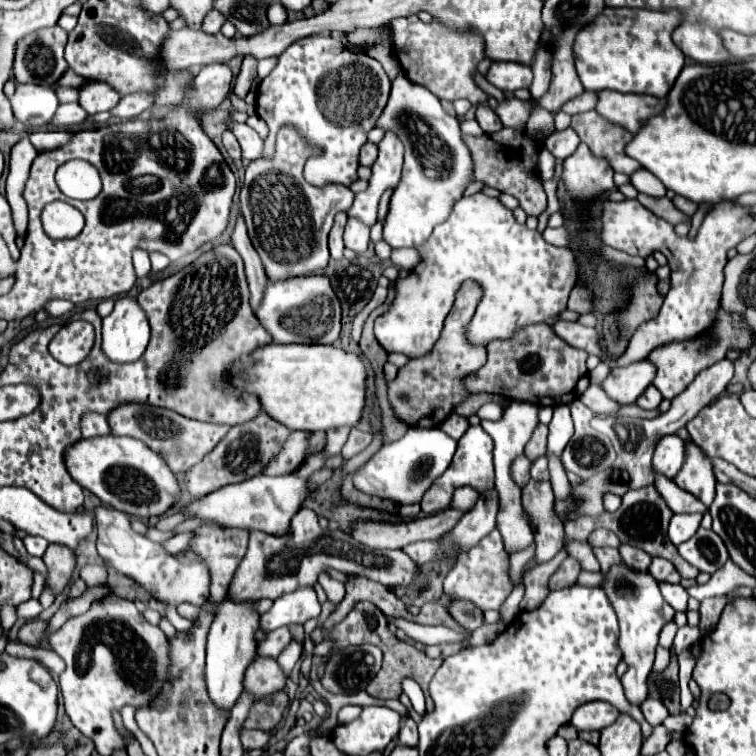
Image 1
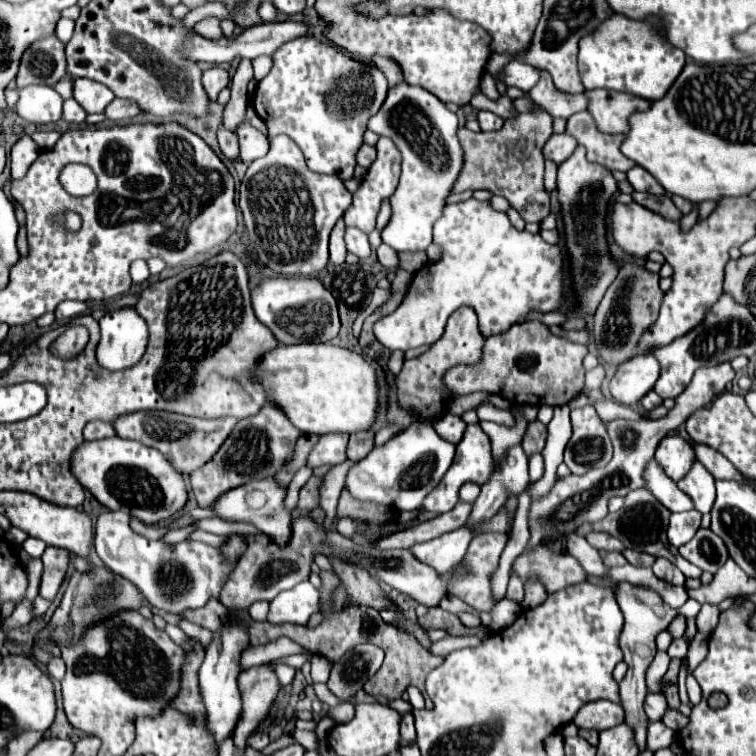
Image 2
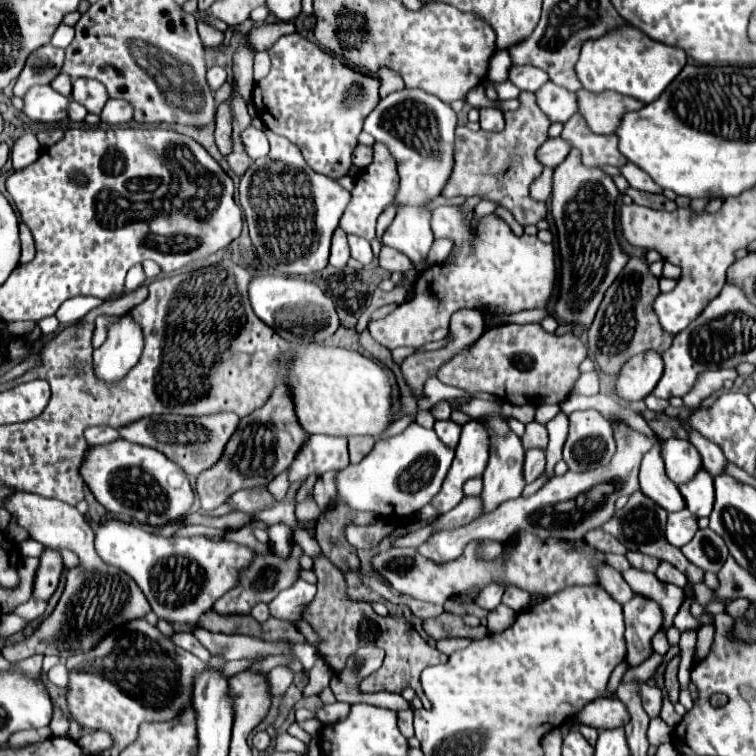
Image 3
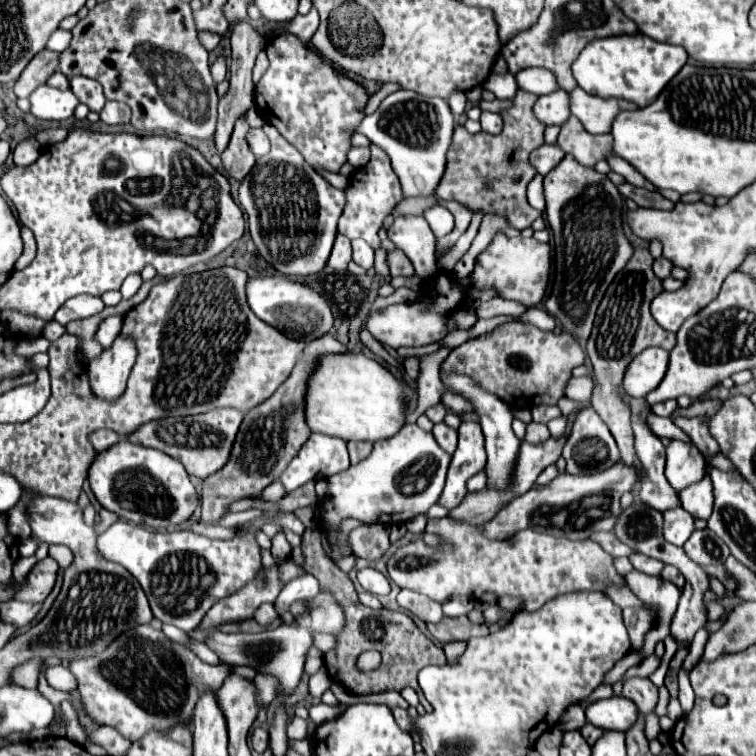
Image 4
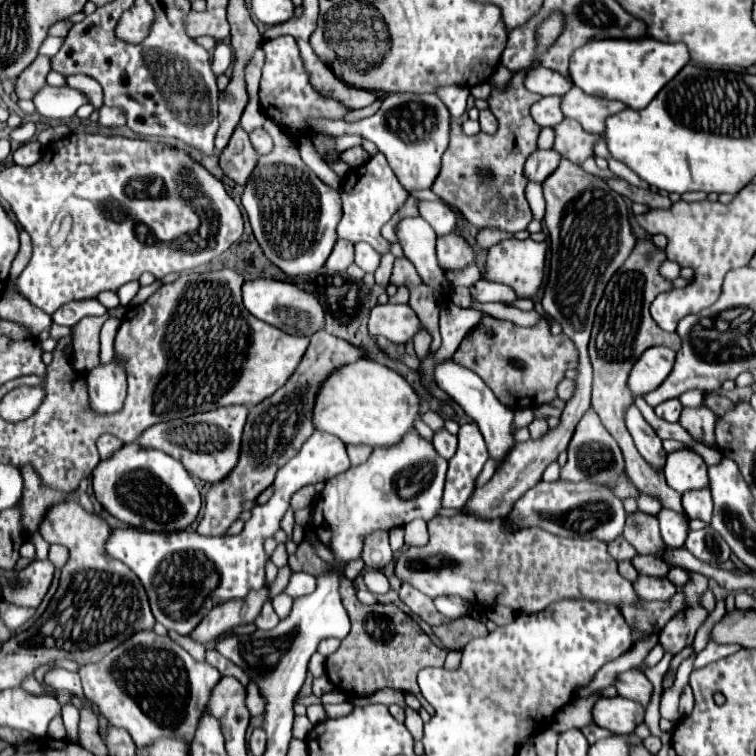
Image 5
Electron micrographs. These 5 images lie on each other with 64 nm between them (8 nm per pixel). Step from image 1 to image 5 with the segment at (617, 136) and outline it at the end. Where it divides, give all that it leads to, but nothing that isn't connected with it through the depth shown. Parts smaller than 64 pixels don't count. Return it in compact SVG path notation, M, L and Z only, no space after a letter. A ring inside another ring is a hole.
M564 118L558 126L554 126L554 132L556 132L554 150L562 158L572 160L574 164L582 164L586 158L594 156L592 146L594 146L598 136L584 132L582 126L578 126L576 120Z

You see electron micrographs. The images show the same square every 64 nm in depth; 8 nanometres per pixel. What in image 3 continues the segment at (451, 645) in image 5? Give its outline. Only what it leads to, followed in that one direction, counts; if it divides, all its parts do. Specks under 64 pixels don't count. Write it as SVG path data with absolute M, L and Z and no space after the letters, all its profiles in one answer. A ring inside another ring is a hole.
M444 612L442 616L438 616L434 620L426 620L424 630L434 640L442 640L442 638L482 638L482 636L488 634L486 626L472 628L462 620L462 616L448 614L448 612Z

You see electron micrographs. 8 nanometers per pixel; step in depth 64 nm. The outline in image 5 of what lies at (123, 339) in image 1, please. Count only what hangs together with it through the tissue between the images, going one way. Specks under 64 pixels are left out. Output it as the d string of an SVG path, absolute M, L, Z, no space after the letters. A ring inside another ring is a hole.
M112 360L106 366L96 366L86 376L92 412L104 416L122 410L126 398L126 374L120 362Z

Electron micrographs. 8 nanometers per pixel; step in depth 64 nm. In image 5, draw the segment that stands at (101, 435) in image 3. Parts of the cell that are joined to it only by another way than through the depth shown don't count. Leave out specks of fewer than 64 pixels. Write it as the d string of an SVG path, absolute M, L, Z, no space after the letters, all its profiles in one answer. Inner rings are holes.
M104 434L98 438L96 442L98 446L98 452L100 452L100 458L102 460L108 460L114 452L118 452L122 448L122 442L116 438L116 436L110 436L110 434Z

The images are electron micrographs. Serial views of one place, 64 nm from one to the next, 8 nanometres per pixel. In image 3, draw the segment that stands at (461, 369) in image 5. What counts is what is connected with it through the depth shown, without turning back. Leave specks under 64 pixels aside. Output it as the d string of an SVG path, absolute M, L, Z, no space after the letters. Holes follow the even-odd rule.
M490 412L484 416L484 426L488 428L488 436L490 436L490 460L488 466L484 470L484 490L482 490L482 500L486 504L484 512L492 512L494 508L498 508L498 504L516 498L522 494L522 488L526 486L524 478L522 478L522 462L524 462L524 448L520 438L510 432L508 426L508 418L502 412Z

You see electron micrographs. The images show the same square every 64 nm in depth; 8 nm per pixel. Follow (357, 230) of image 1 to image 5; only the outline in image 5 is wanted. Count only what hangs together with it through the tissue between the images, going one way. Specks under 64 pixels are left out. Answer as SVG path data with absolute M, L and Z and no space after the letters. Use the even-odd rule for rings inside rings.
M360 242L360 244L356 244L356 264L358 264L364 272L374 274L376 268L380 266L380 254L374 252L374 248L370 248L370 244Z

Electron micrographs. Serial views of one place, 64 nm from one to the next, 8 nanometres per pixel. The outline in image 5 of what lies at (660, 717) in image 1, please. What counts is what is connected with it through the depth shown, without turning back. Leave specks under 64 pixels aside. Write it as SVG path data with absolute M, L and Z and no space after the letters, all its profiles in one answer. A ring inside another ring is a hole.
M626 670L626 672L622 672L614 680L614 686L616 686L620 696L636 700L636 702L648 706L648 700L650 700L650 694L652 694L652 684L648 682L648 678L644 676L642 670Z

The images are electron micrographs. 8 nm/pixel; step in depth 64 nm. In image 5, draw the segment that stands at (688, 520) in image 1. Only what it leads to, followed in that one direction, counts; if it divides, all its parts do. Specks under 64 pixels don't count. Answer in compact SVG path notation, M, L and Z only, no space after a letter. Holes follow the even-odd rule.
M662 510L658 514L658 524L660 524L660 534L666 546L670 548L680 548L684 546L684 540L688 536L688 522L670 510Z

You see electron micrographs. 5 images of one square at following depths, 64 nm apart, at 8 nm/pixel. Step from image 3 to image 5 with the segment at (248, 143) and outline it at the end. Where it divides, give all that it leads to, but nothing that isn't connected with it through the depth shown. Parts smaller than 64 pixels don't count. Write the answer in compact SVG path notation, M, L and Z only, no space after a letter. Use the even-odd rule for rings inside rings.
M264 128L254 130L250 134L250 140L252 140L252 144L254 144L254 148L256 148L258 154L268 154L274 148L274 144L272 144L272 140L270 140L270 136L268 136L268 132Z

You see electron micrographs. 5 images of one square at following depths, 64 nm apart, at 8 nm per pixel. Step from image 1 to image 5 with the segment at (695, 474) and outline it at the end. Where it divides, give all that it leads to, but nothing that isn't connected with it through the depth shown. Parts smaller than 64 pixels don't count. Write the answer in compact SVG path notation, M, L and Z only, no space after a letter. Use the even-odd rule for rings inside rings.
M692 490L692 492L686 492L682 496L682 506L684 506L684 512L688 514L688 518L698 518L698 520L710 524L712 510L714 510L710 490Z

